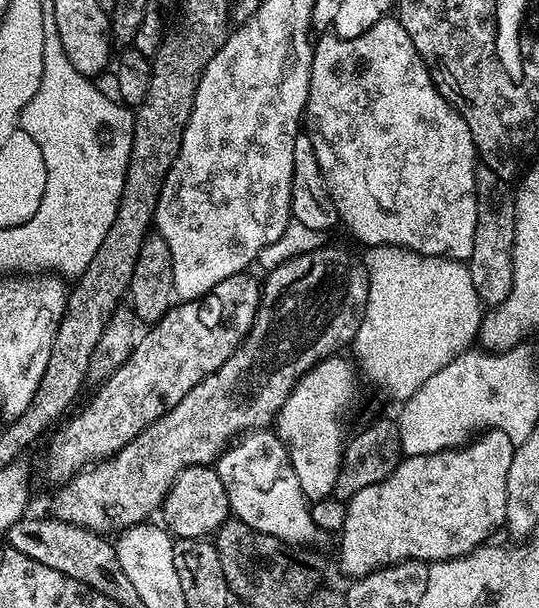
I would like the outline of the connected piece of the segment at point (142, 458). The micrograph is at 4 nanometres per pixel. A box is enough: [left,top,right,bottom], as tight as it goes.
[53,245,370,533]

